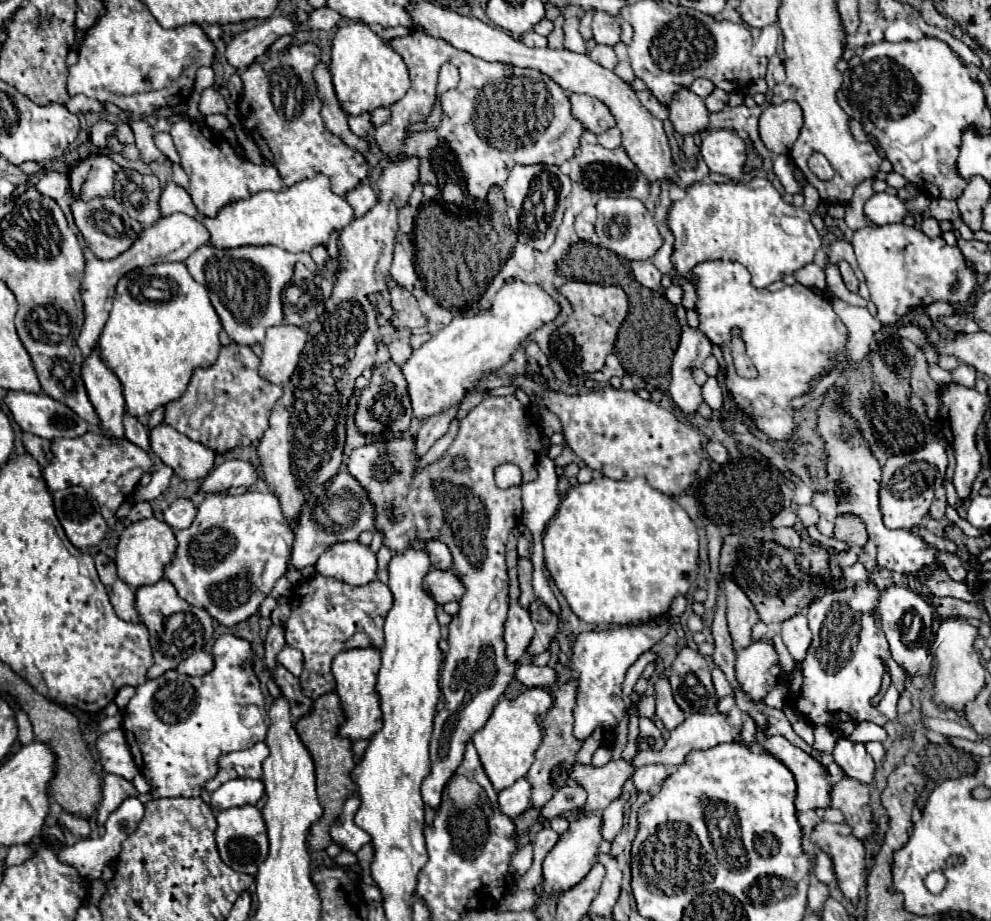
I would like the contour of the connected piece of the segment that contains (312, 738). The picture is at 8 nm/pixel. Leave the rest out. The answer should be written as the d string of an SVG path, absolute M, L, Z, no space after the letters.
M335 691L325 693L323 697L319 697L315 701L315 711L311 711L309 717L303 717L295 727L297 733L301 737L301 741L305 743L305 747L309 749L313 761L315 761L315 773L317 773L317 795L319 795L319 803L323 807L323 815L317 823L313 823L311 827L311 835L309 835L309 845L315 851L323 851L327 849L333 841L329 835L329 827L333 825L333 821L339 817L345 799L357 791L357 785L351 779L351 771L355 769L355 755L353 755L353 743L347 741L347 737L339 737L339 725L343 725L343 709L341 709L341 701L339 695Z

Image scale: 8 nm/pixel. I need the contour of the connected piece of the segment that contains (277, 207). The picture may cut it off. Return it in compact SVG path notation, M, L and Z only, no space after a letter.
M315 175L311 179L303 179L293 187L285 187L279 193L275 191L261 191L245 201L235 201L219 211L215 219L203 217L197 213L189 193L179 187L177 183L167 183L165 191L161 193L161 215L171 213L187 213L203 221L203 225L211 233L211 245L215 247L241 247L241 245L277 245L291 253L311 251L315 245L327 247L329 235L333 231L341 231L349 221L355 217L347 199L335 195L331 191L329 177Z

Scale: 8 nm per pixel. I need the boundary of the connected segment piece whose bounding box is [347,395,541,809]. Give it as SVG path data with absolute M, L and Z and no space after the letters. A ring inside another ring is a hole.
M515 395L511 397L487 397L481 405L477 405L461 423L459 423L459 435L447 449L447 453L433 465L425 469L417 469L415 475L415 463L417 457L413 453L413 437L407 439L391 439L391 441L379 441L365 447L359 447L351 453L347 459L349 473L369 491L371 501L377 509L377 529L383 531L383 543L395 551L401 553L411 545L411 541L417 539L441 539L449 545L453 553L453 573L465 583L467 593L459 601L461 611L453 617L449 623L449 651L443 661L441 671L441 691L445 697L445 711L439 711L435 715L435 729L431 735L431 747L429 747L429 759L431 759L431 771L425 777L421 785L421 795L427 805L433 809L439 807L441 793L449 777L457 771L463 759L463 751L467 741L471 741L473 733L483 729L483 725L491 717L491 709L495 709L499 697L505 693L507 685L515 677L519 669L519 661L507 661L507 645L503 641L503 623L509 609L509 577L507 577L507 565L505 565L505 545L509 531L517 525L517 519L521 517L521 487L509 487L499 489L495 485L493 473L499 463L515 463L523 473L523 483L537 479L537 459L541 449L541 429L535 423L535 435L533 435L533 419L529 417L529 411ZM455 453L463 453L469 461L469 467L465 471L455 471L451 467L451 459Z

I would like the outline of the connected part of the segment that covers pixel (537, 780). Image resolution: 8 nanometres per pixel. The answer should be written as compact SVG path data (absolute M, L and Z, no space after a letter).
M569 679L552 693L553 707L547 711L543 717L543 743L535 753L535 761L527 773L527 779L533 785L533 795L531 795L531 805L533 807L543 807L559 787L567 785L569 779L569 769L577 763L577 753L583 747L583 741L575 741L573 737L573 707L575 707L575 679Z

